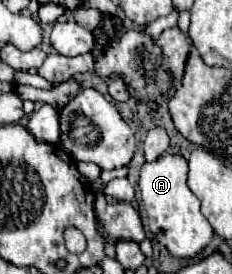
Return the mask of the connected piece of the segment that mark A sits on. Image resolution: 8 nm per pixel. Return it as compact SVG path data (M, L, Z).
M162 154L152 162L144 162L140 170L140 198L146 208L146 216L150 218L150 230L154 232L156 240L168 248L170 254L192 258L202 252L214 230L210 222L200 212L200 200L192 194L186 184L188 162L184 156L178 154Z

